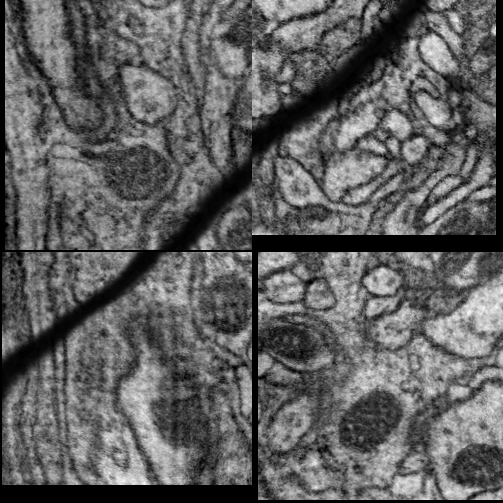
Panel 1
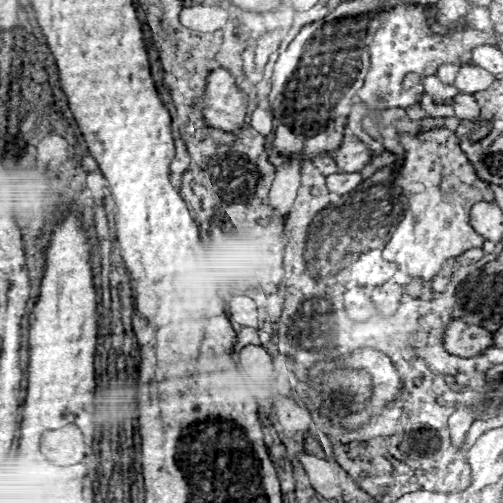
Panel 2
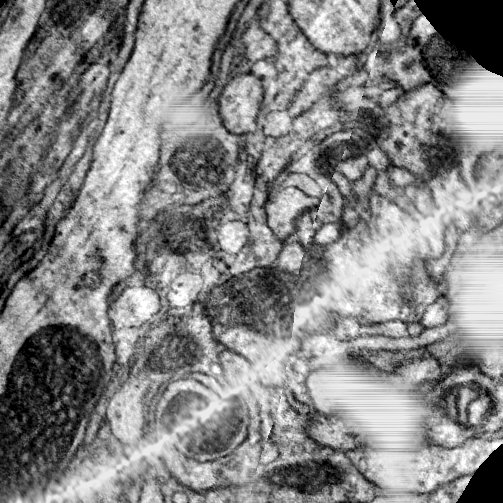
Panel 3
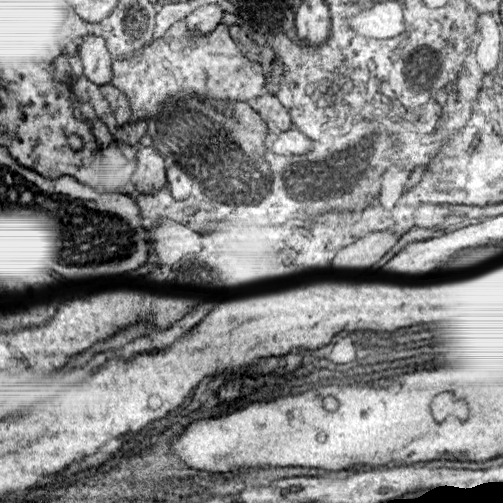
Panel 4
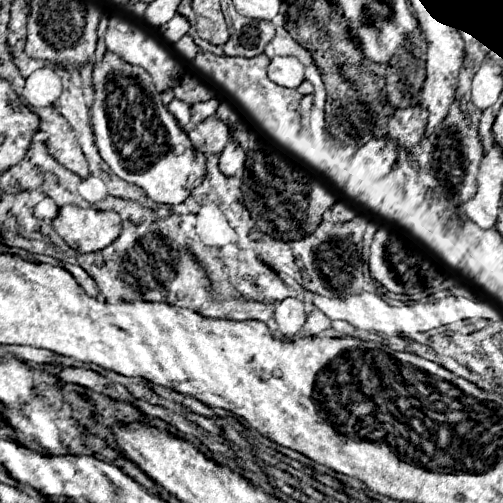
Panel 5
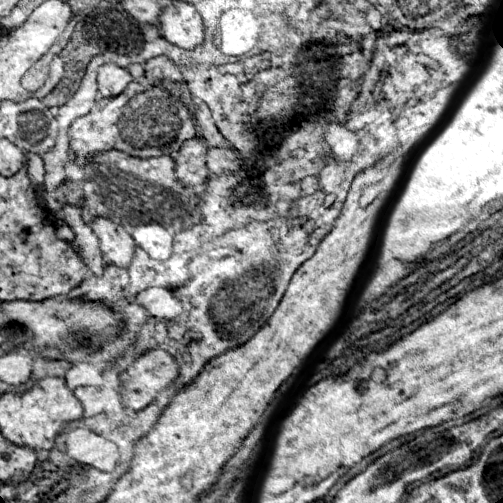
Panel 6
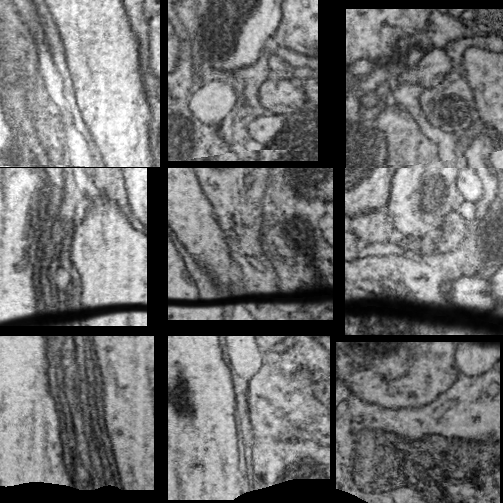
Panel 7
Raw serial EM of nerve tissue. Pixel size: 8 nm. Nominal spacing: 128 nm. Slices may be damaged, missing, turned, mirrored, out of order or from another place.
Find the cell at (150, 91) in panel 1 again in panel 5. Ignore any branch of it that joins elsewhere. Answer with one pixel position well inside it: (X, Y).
(89, 231)

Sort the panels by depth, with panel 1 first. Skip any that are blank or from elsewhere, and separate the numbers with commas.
1, 3, 5, 2, 4, 7, 6

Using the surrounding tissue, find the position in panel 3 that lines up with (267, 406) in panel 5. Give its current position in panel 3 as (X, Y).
(54, 280)

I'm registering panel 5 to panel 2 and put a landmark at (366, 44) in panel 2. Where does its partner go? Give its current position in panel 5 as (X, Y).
(132, 54)

